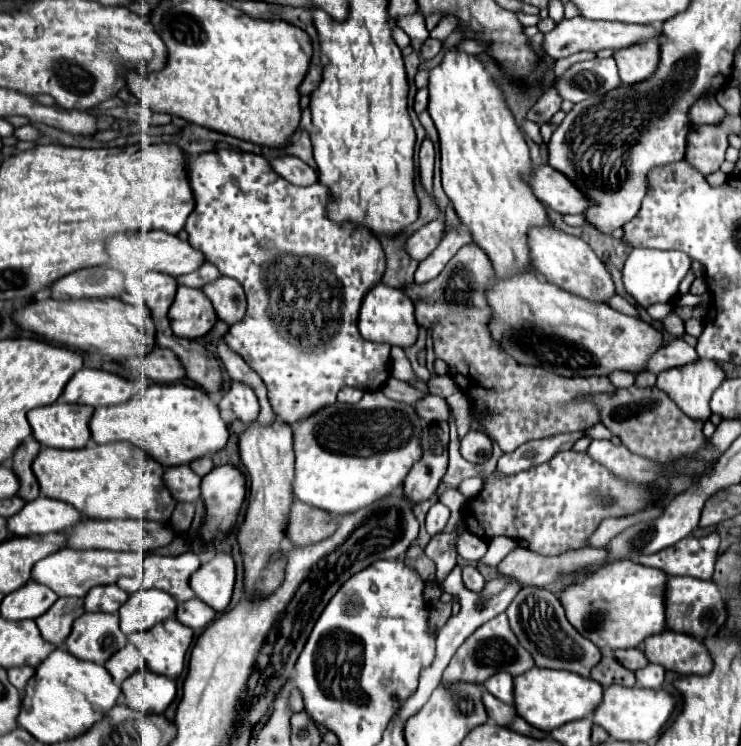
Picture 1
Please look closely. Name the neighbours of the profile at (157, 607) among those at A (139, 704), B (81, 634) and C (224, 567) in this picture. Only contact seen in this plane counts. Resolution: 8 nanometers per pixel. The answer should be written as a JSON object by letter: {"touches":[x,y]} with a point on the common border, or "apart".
{"A":"apart","B":{"touches":[120,627]},"C":"apart"}

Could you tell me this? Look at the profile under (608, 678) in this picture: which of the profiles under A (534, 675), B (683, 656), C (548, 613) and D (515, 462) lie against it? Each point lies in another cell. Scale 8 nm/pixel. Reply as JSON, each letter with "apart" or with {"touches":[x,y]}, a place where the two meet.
{"A":{"touches":[597,682]},"B":"apart","C":{"touches":[596,664]},"D":"apart"}

